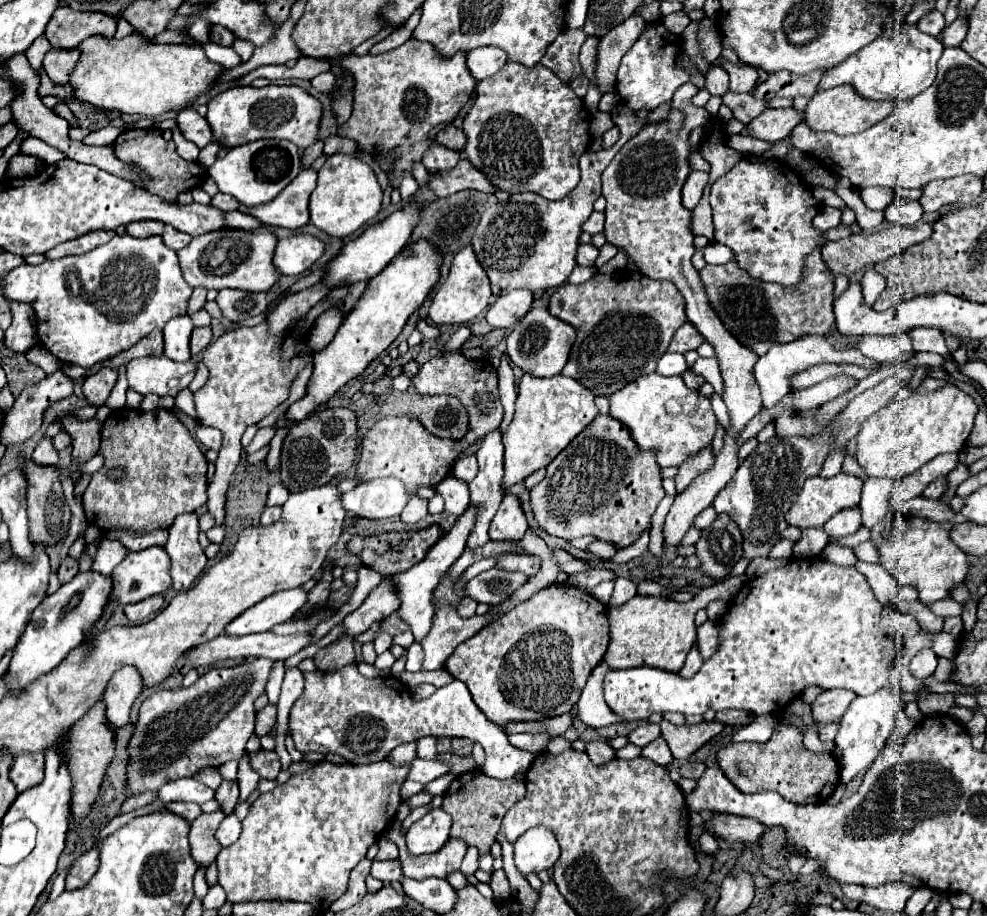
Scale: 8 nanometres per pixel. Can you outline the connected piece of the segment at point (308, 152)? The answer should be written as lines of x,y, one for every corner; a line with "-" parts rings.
318,140
316,144
312,144
310,148
306,148
304,152
302,152
302,162
304,162
304,168
308,168
320,154
322,154
324,148
324,142
322,140

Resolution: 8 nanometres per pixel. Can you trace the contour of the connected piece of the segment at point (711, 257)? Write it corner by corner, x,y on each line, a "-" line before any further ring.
710,242
706,248
704,248
704,260
708,264
726,264
730,260
734,260
734,252
724,246
724,244
718,244
718,242

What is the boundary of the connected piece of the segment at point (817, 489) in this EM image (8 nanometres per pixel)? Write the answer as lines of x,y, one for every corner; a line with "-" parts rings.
840,472
834,478
820,478
820,476
812,476
804,482
804,488
798,496
798,502
786,512
786,520
790,526
798,526
798,528
822,528
826,524
826,520
830,520
834,514
838,514
840,510
848,510
848,508
856,508
860,502
860,494
862,494
862,486
864,482
854,476
854,474
844,474

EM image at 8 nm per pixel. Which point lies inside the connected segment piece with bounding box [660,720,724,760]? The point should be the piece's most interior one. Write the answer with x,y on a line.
684,740

